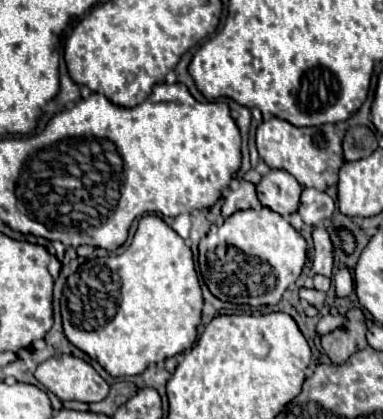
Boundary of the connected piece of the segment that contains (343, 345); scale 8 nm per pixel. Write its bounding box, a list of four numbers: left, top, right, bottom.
[322,308,366,364]

